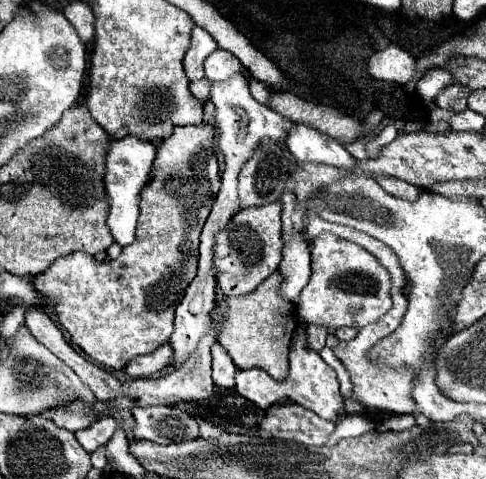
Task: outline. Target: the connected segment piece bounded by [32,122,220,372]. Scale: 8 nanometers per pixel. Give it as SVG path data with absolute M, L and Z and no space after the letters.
M210 124L178 126L172 136L162 140L156 150L152 174L140 192L140 218L136 226L136 240L122 248L116 260L96 262L92 256L76 252L58 258L46 272L36 274L32 284L46 298L46 306L54 310L72 342L84 350L86 356L100 362L108 370L122 370L134 356L150 354L162 342L166 344L174 332L174 310L188 284L196 276L198 240L208 212L220 190L218 158L214 150L216 128Z

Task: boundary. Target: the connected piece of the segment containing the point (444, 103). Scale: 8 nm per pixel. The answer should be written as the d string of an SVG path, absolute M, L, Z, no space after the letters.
M450 84L438 98L436 98L436 104L440 108L446 108L446 110L452 110L452 112L462 112L466 108L466 100L470 96L470 88L462 86L462 84Z

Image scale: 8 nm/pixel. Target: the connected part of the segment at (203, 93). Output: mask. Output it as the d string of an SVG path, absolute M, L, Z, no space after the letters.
M206 78L202 80L196 80L196 82L190 82L190 92L194 94L196 100L200 102L206 102L210 98L210 82Z

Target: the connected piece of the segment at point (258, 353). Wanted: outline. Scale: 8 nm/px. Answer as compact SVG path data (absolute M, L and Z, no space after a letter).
M274 272L274 276L268 276L250 296L226 298L216 310L216 314L222 316L216 342L230 354L234 364L238 368L262 368L276 380L288 374L288 346L298 326L296 306L278 292L280 284L282 276Z

